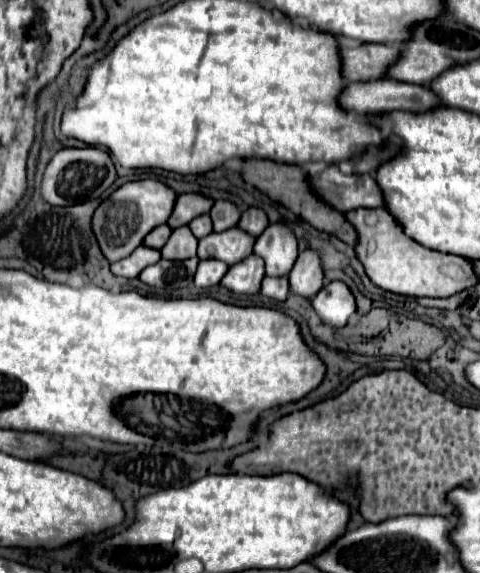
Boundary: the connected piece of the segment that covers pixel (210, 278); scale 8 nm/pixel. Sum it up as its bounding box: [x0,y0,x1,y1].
[195,260,229,288]

